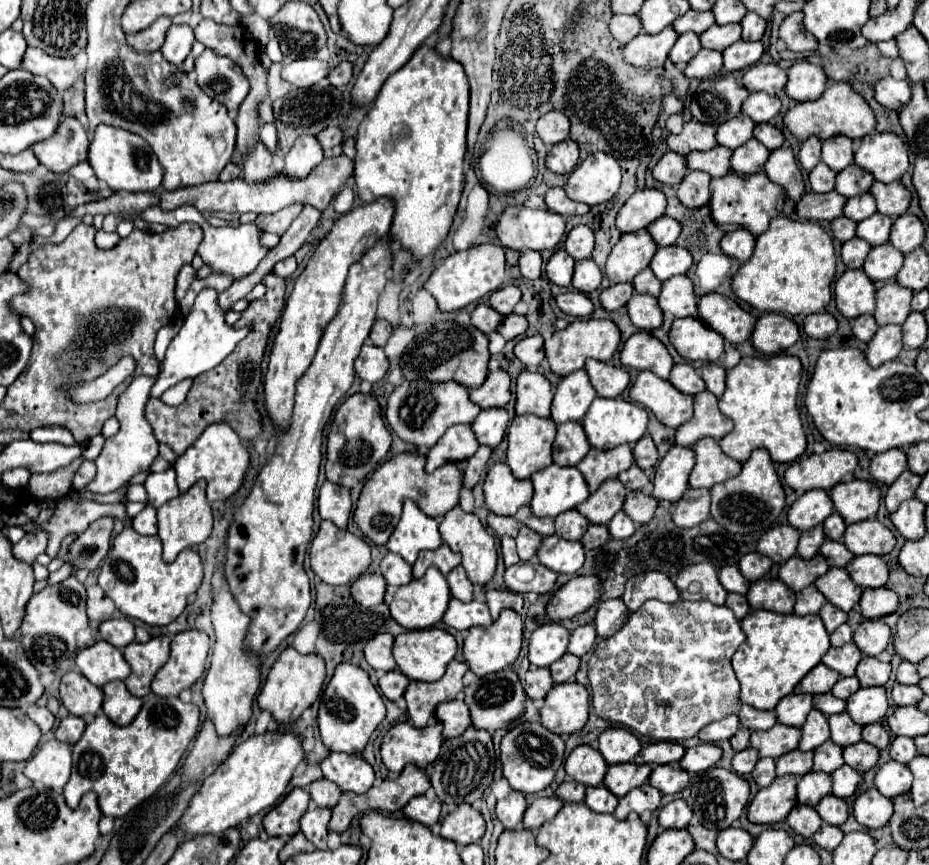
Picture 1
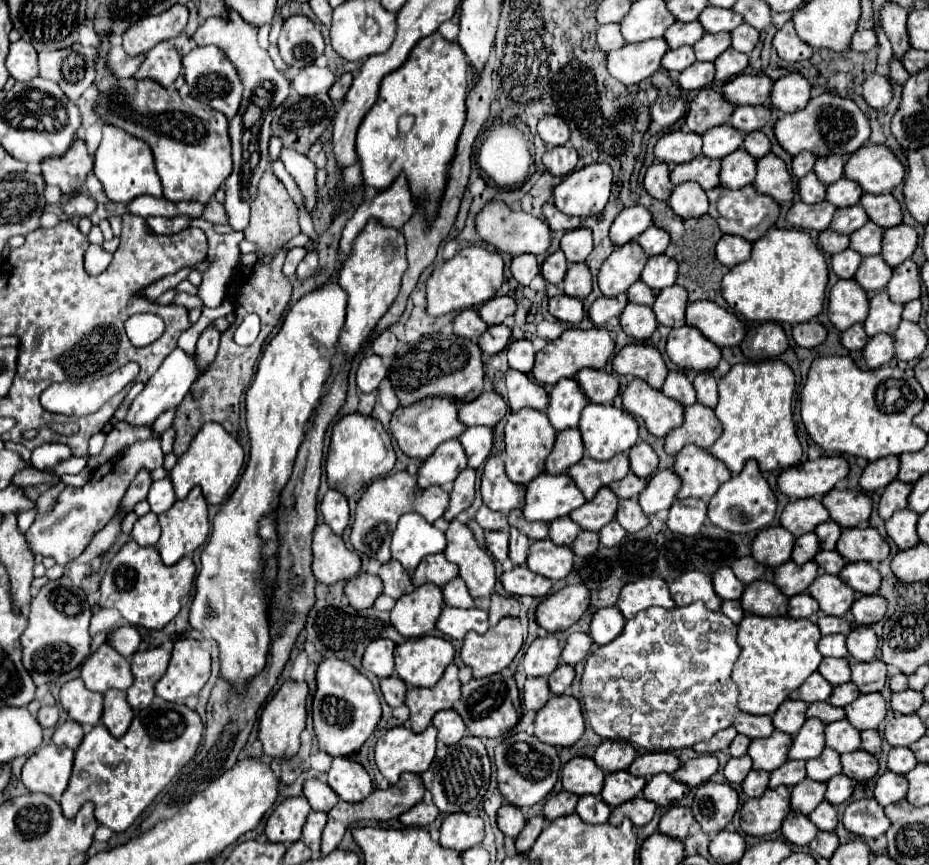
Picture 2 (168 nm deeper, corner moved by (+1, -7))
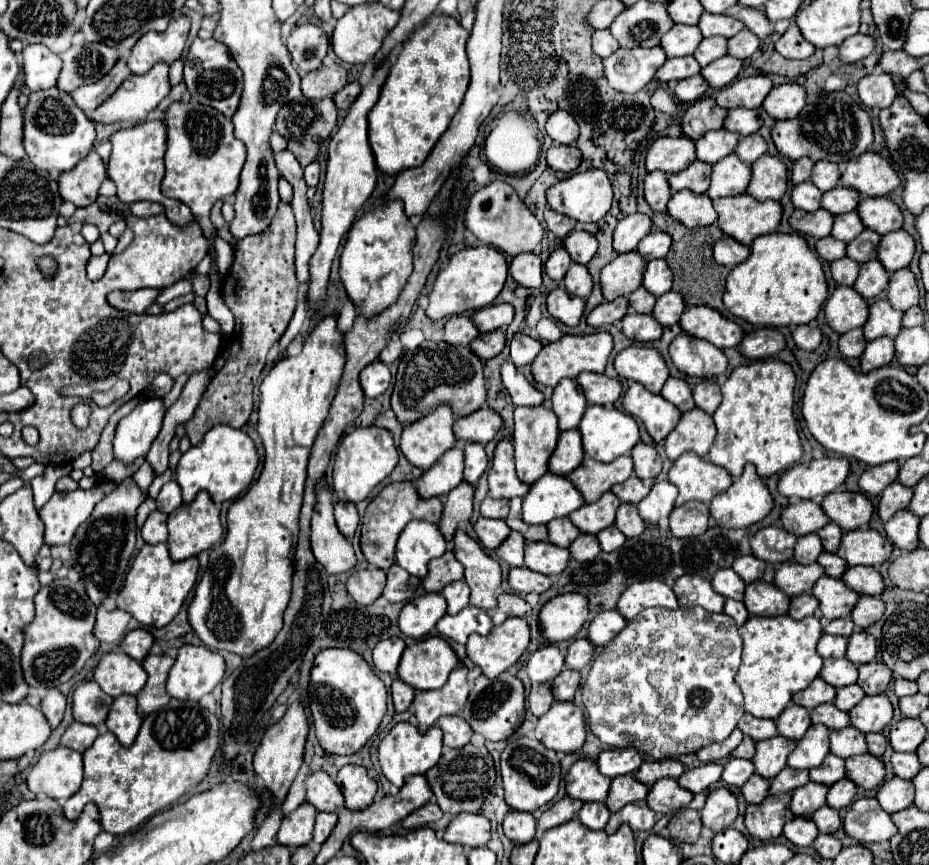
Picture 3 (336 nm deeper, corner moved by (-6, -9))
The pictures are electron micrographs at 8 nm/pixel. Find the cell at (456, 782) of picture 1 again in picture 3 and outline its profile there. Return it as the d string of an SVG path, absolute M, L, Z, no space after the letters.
M465 745L463 749L445 749L439 763L435 769L431 769L427 775L427 781L437 797L437 805L441 807L443 813L479 813L481 805L485 803L489 791L493 789L495 783L495 765L491 759L491 753L487 747L475 747L475 745Z

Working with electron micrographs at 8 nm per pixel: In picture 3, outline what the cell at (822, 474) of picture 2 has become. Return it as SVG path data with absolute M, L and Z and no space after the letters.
M825 457L801 463L785 471L779 479L779 493L789 499L819 499L845 483L849 461L845 457Z

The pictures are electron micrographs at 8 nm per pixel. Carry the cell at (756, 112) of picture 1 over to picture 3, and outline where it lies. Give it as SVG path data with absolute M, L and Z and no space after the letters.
M731 109L723 127L737 131L741 135L751 135L757 133L761 125L763 121L755 109Z

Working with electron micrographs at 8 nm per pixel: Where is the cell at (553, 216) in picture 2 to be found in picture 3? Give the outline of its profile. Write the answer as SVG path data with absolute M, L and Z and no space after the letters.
M551 207L545 209L545 221L547 221L547 229L557 237L557 239L565 239L573 227L575 227L575 219L567 217L567 215L561 215L561 213L555 213L551 211Z

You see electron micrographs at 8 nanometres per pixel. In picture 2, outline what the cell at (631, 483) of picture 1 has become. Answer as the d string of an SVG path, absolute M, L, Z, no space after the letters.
M630 471L624 479L614 481L614 483L610 483L608 487L610 487L620 499L634 499L634 497L638 497L638 495L644 491L646 479L640 479L640 477L636 477L636 475Z

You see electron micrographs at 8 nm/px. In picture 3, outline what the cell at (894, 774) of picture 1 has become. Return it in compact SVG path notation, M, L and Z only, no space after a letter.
M893 777L891 781L885 781L877 793L879 805L887 813L895 813L901 809L907 809L913 805L913 783Z

